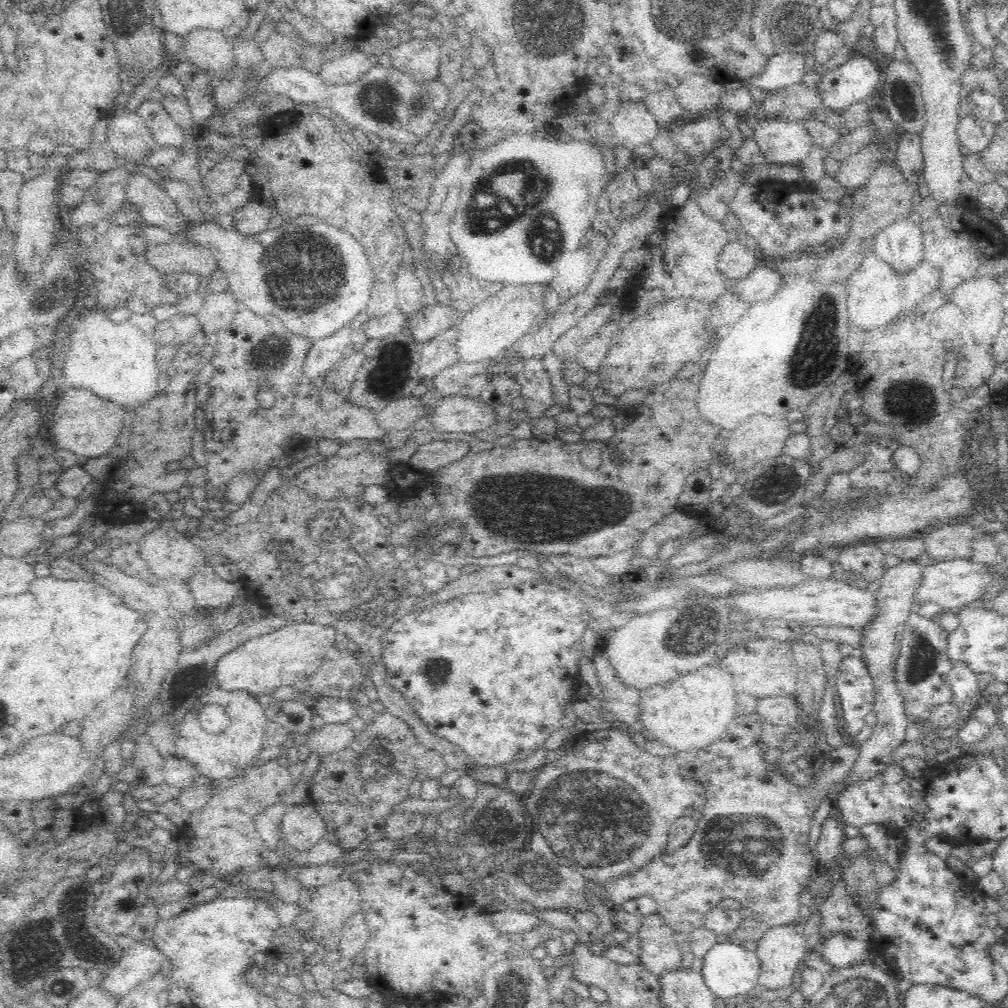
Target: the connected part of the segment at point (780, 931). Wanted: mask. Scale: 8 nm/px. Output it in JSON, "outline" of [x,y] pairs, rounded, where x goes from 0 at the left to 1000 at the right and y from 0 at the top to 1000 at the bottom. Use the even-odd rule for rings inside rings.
{"outline":[[[792,913],[783,918],[772,918],[771,920],[763,920],[756,925],[760,925],[756,929],[756,933],[752,935],[752,950],[755,954],[754,976],[760,978],[761,982],[770,982],[778,980],[786,976],[786,970],[792,964],[792,958],[797,954],[798,945],[800,943],[800,932],[796,927],[797,915]]]}

